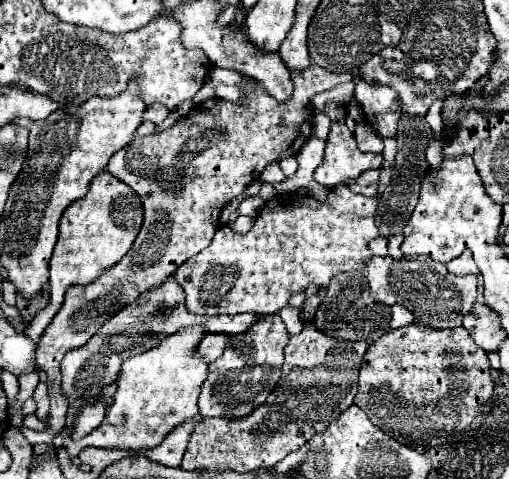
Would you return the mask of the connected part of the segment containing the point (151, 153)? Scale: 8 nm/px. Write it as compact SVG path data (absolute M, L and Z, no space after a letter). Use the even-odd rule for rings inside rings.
M311 63L305 69L289 69L289 71L291 71L291 81L293 81L293 95L291 95L291 99L287 99L283 103L279 103L273 95L269 95L269 91L263 87L263 83L259 83L257 79L249 79L249 81L239 85L239 89L243 93L241 103L231 103L231 101L225 101L219 97L207 99L207 101L195 105L189 115L181 117L169 129L157 131L157 133L151 133L145 137L137 137L109 159L107 171L113 173L117 179L125 181L141 197L143 211L145 211L143 225L141 225L137 239L133 241L133 247L119 263L115 263L113 267L103 271L95 281L91 281L87 285L75 285L75 287L71 285L69 287L69 291L65 293L65 301L63 301L61 311L53 317L53 321L45 329L41 343L37 345L37 359L35 361L37 361L37 367L47 373L45 383L49 387L49 399L51 399L51 411L49 411L51 421L49 421L49 431L43 431L43 433L19 427L19 433L31 445L51 443L53 435L57 435L65 423L67 399L65 399L63 389L61 389L61 373L59 373L59 365L61 365L63 355L69 349L77 349L77 347L85 345L107 323L107 319L111 319L117 311L121 311L123 307L137 301L141 293L147 293L149 289L159 287L165 279L169 279L177 271L177 267L183 261L187 261L193 255L197 255L199 251L203 251L211 243L215 231L219 229L221 209L235 195L239 195L247 185L257 181L261 171L269 163L283 161L287 157L297 155L299 149L305 145L305 141L311 137L313 117L315 117L313 107L311 107L311 99L317 93L333 89L337 83L353 79L351 73L329 73L327 69L323 69L315 63Z

